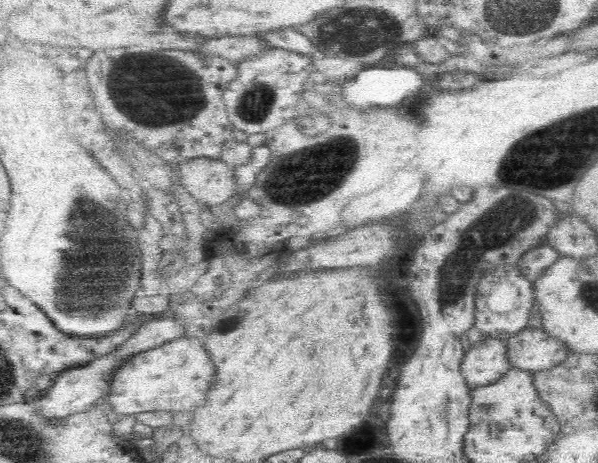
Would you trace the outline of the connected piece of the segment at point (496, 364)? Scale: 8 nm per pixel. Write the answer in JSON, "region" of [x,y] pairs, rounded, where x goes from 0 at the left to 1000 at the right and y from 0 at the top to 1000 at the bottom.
{"region":[[[849,732],[801,734],[784,760],[776,760],[769,799],[786,838],[831,827],[841,808],[856,799],[849,767]]]}

